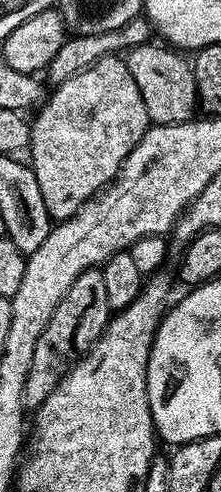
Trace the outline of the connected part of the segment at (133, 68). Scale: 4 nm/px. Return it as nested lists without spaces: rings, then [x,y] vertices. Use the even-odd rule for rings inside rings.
[[[166,44],[155,45],[135,46],[125,54],[129,72],[133,80],[137,80],[137,92],[141,92],[141,100],[145,100],[148,119],[157,126],[192,121],[196,117],[199,101],[192,63],[188,59],[186,62],[183,59],[186,57],[178,49]]]

